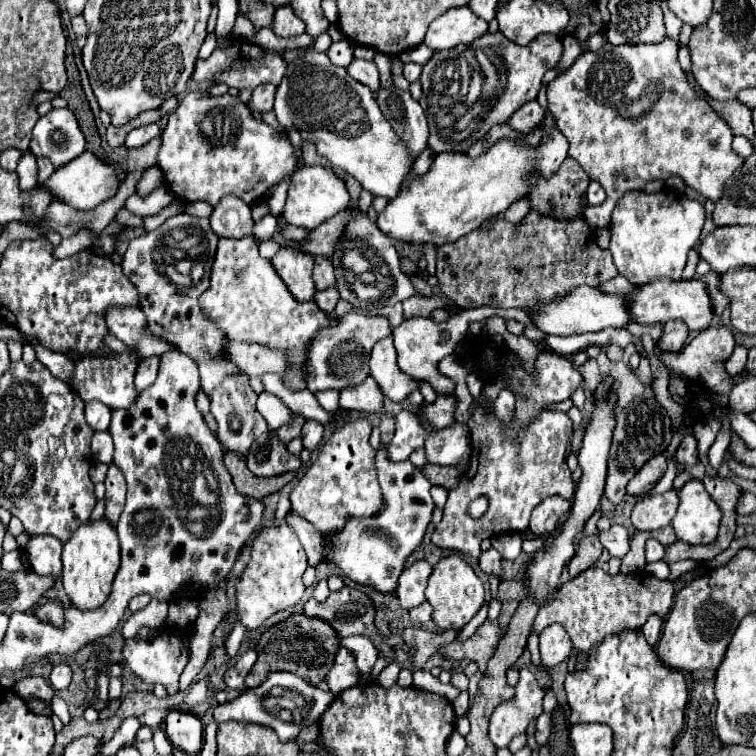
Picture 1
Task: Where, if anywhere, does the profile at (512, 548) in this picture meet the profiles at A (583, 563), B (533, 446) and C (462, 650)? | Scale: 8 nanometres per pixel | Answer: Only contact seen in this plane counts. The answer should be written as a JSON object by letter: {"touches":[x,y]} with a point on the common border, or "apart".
{"A":"apart","B":{"touches":[506,532]},"C":"apart"}

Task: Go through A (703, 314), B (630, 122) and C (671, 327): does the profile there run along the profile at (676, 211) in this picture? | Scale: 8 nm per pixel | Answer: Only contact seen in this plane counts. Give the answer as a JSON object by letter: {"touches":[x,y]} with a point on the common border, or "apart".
{"A":{"touches":[660,278]},"B":{"touches":[617,201]},"C":"apart"}

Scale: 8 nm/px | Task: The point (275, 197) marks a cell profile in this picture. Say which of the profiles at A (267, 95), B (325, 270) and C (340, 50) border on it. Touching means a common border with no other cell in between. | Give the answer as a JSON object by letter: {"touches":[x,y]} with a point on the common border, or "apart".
{"A":"apart","B":"apart","C":"apart"}

